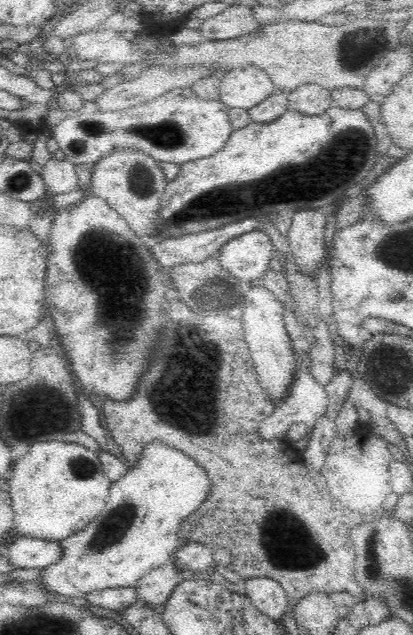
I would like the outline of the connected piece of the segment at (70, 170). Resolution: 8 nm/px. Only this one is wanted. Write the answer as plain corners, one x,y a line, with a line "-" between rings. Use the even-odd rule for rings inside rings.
51,158
39,173
44,178
49,196
67,194
82,185
80,167
67,159

